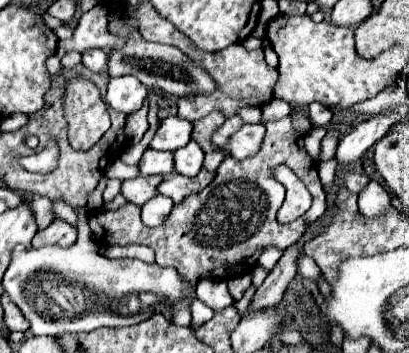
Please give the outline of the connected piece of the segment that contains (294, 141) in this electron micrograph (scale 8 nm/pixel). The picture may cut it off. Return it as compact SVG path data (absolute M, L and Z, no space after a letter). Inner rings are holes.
M285 116L281 120L275 122L267 122L267 134L263 140L263 148L259 150L259 154L245 158L241 162L237 162L235 158L225 158L223 164L217 170L217 176L213 178L213 182L201 190L199 194L191 194L187 200L183 200L181 204L177 204L171 212L171 216L157 228L147 228L141 222L141 208L133 206L133 204L125 204L119 210L97 210L91 216L91 230L95 234L95 220L101 222L101 226L105 228L105 242L107 244L117 244L117 246L131 246L131 244L145 244L149 248L153 248L155 252L155 260L159 266L173 266L183 280L187 280L191 286L195 286L201 278L235 278L241 274L249 274L253 272L253 268L257 266L257 260L261 256L261 252L269 246L275 246L277 250L285 250L287 246L291 246L295 240L299 240L299 236L307 230L309 224L313 224L317 218L321 218L327 210L327 200L325 200L325 192L321 188L321 180L317 176L317 166L313 162L313 158L307 154L307 150L303 148L303 132L295 132L293 124L291 124L291 116ZM277 164L285 164L289 166L293 172L297 172L297 176L303 180L303 184L307 186L307 190L311 192L312 205L301 218L294 220L289 226L281 226L277 222L277 210L279 206L269 204L267 194L263 194L263 184L269 184L269 180L273 180L273 168Z

